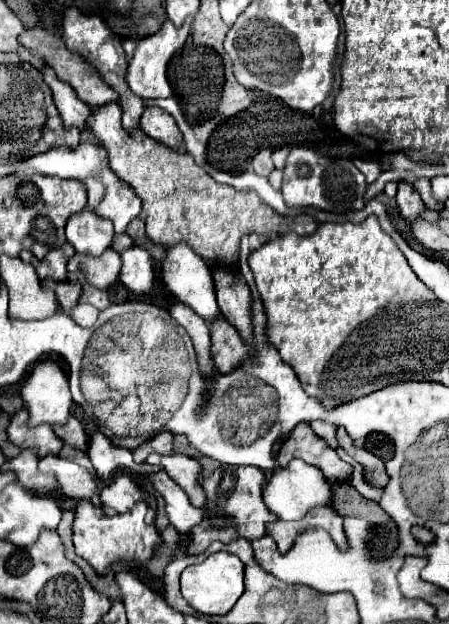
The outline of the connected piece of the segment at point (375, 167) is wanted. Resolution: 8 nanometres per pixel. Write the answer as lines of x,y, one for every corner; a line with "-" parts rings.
354,157
352,161
354,161
356,167
364,173
364,177
366,177
368,183
376,181
376,177
378,177
380,171
382,171
382,167
378,165
378,161
364,161
364,159
360,159
360,157

